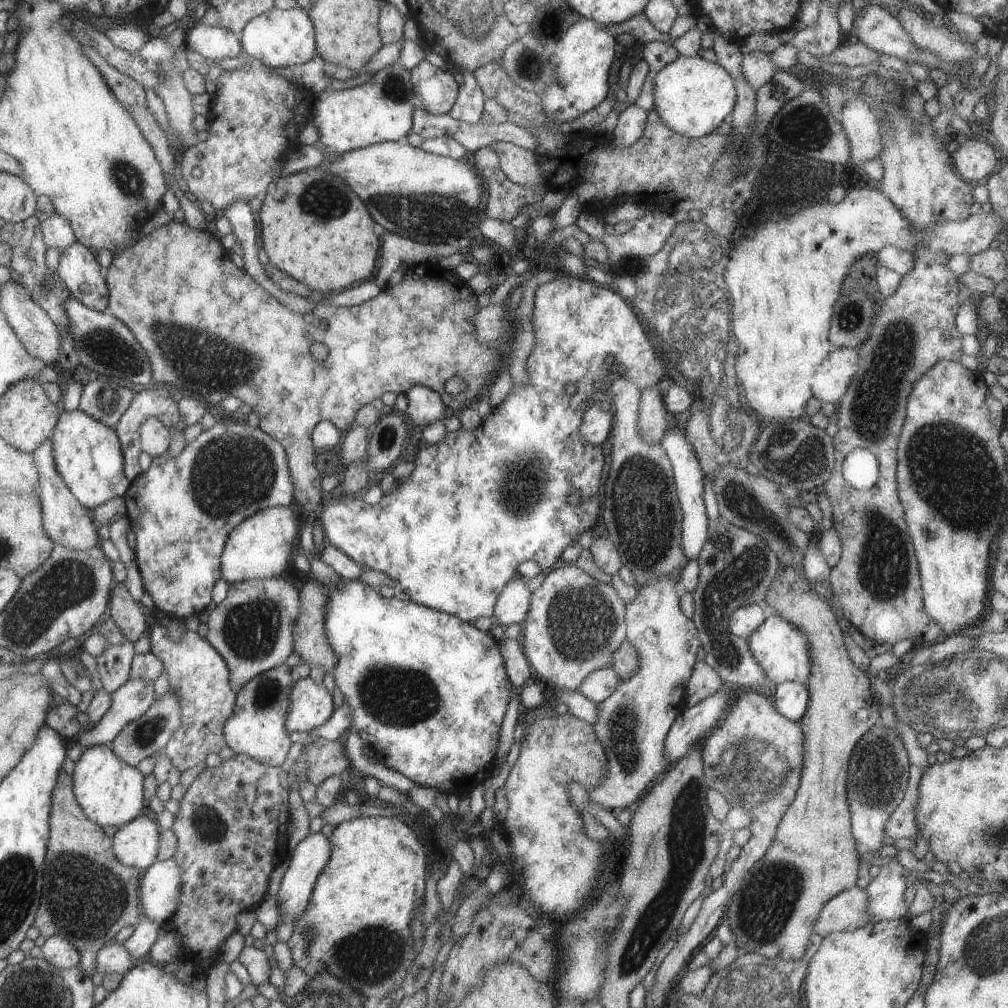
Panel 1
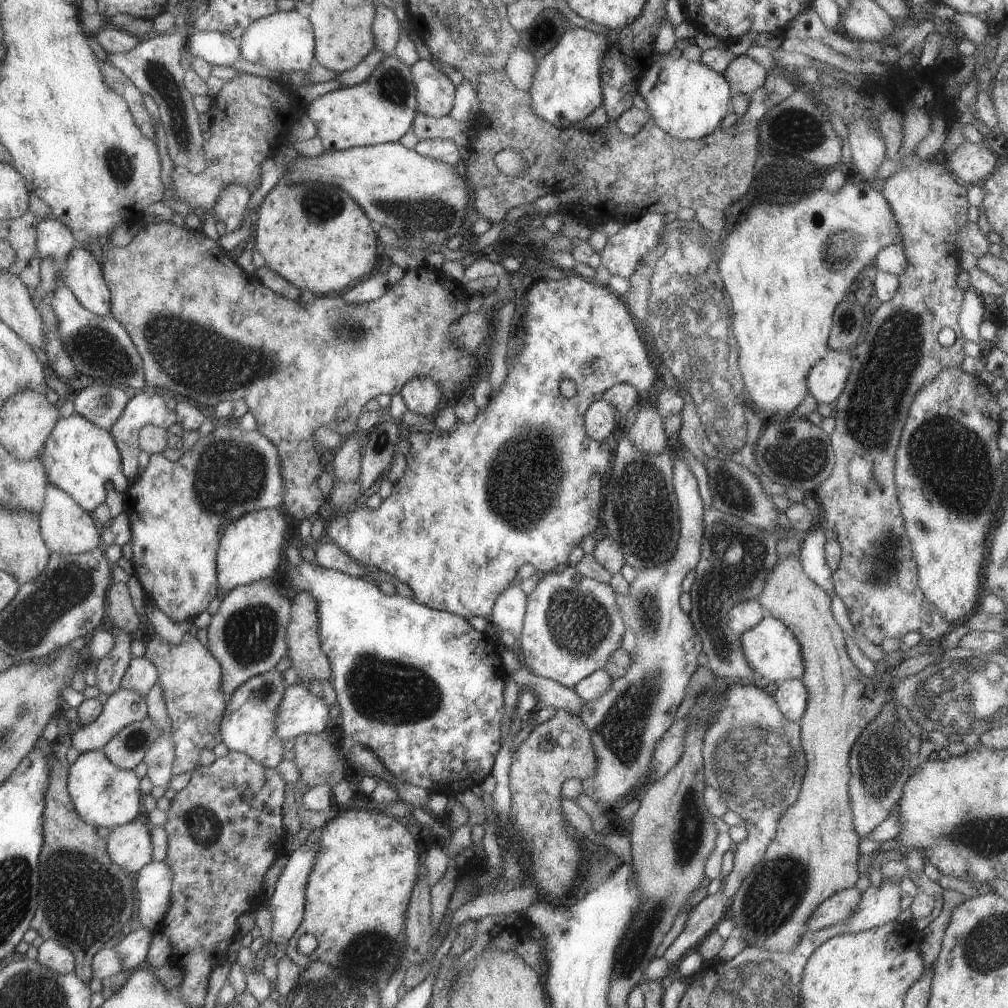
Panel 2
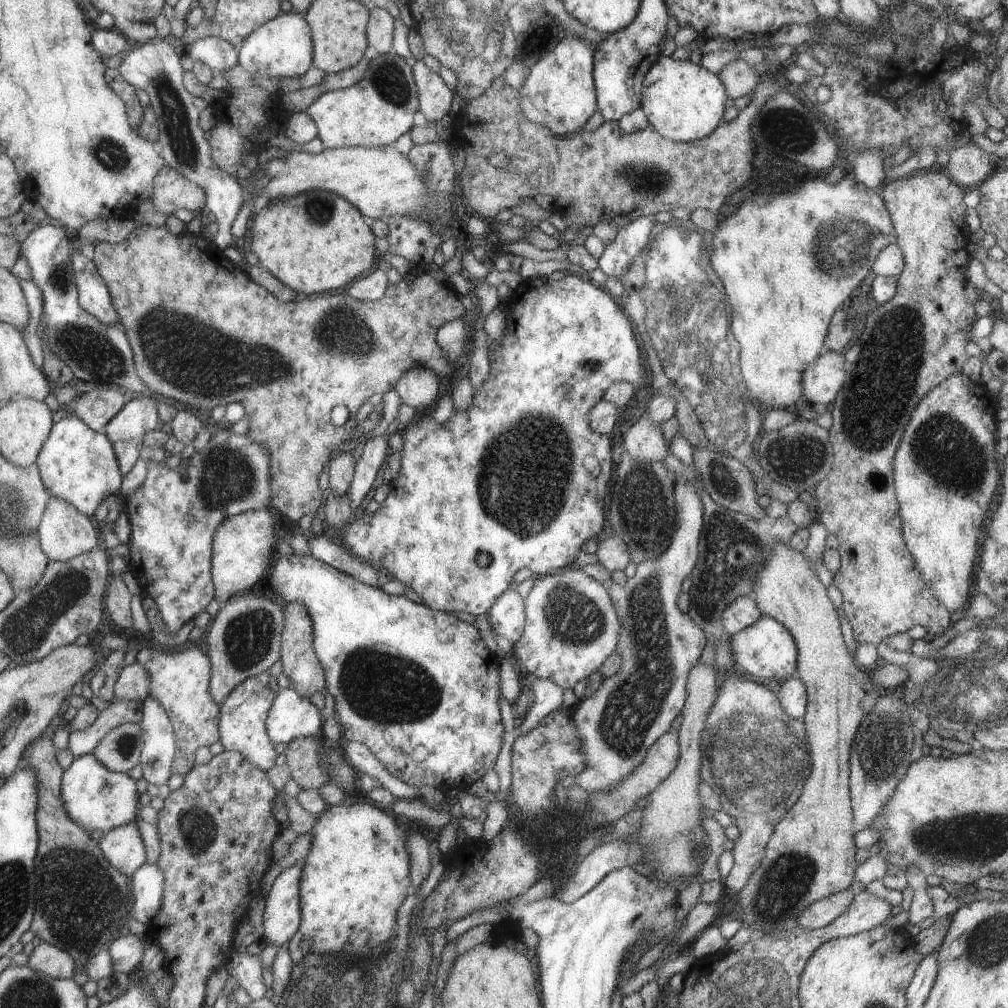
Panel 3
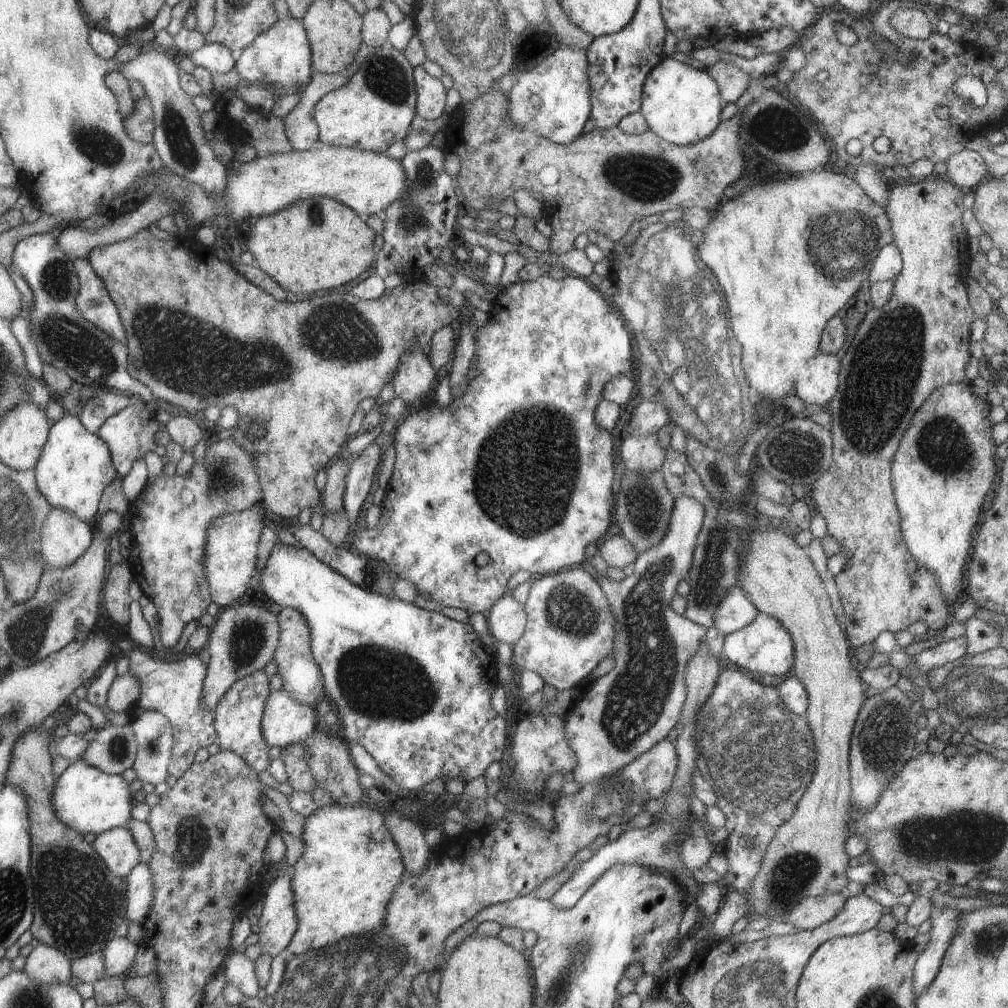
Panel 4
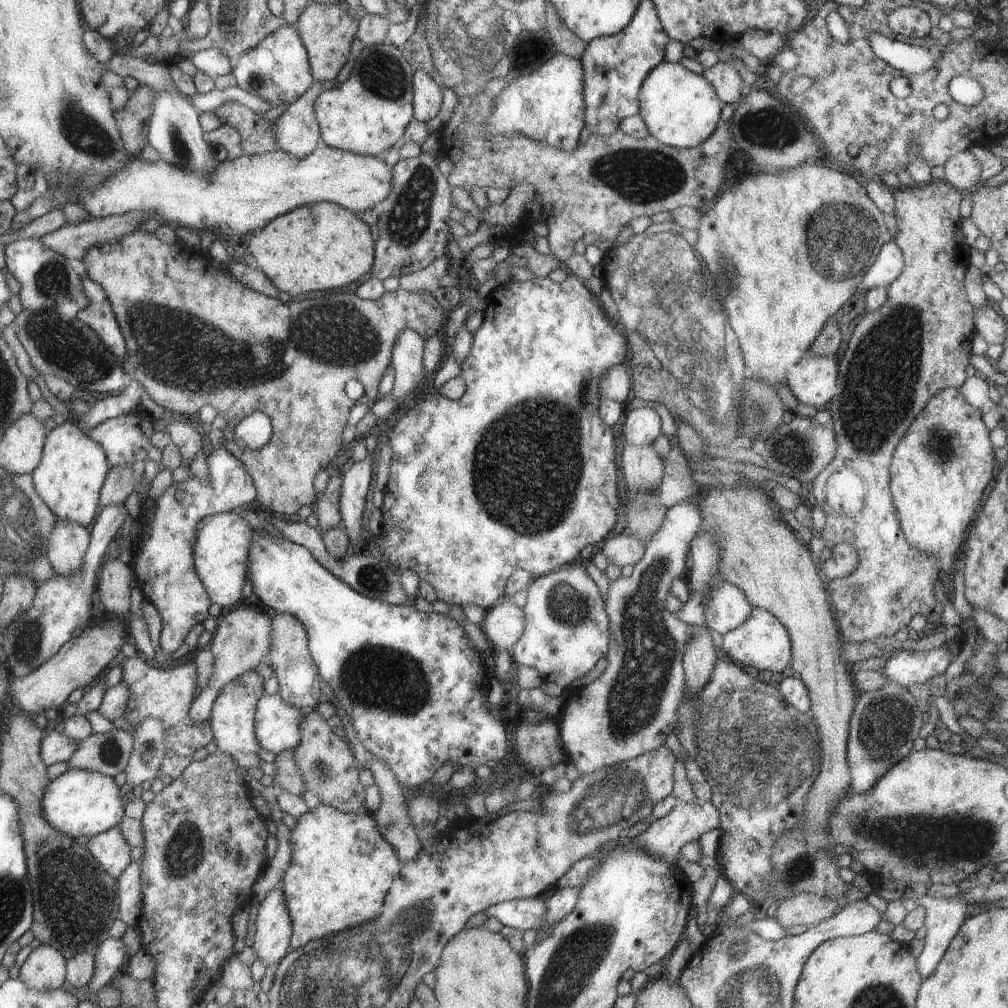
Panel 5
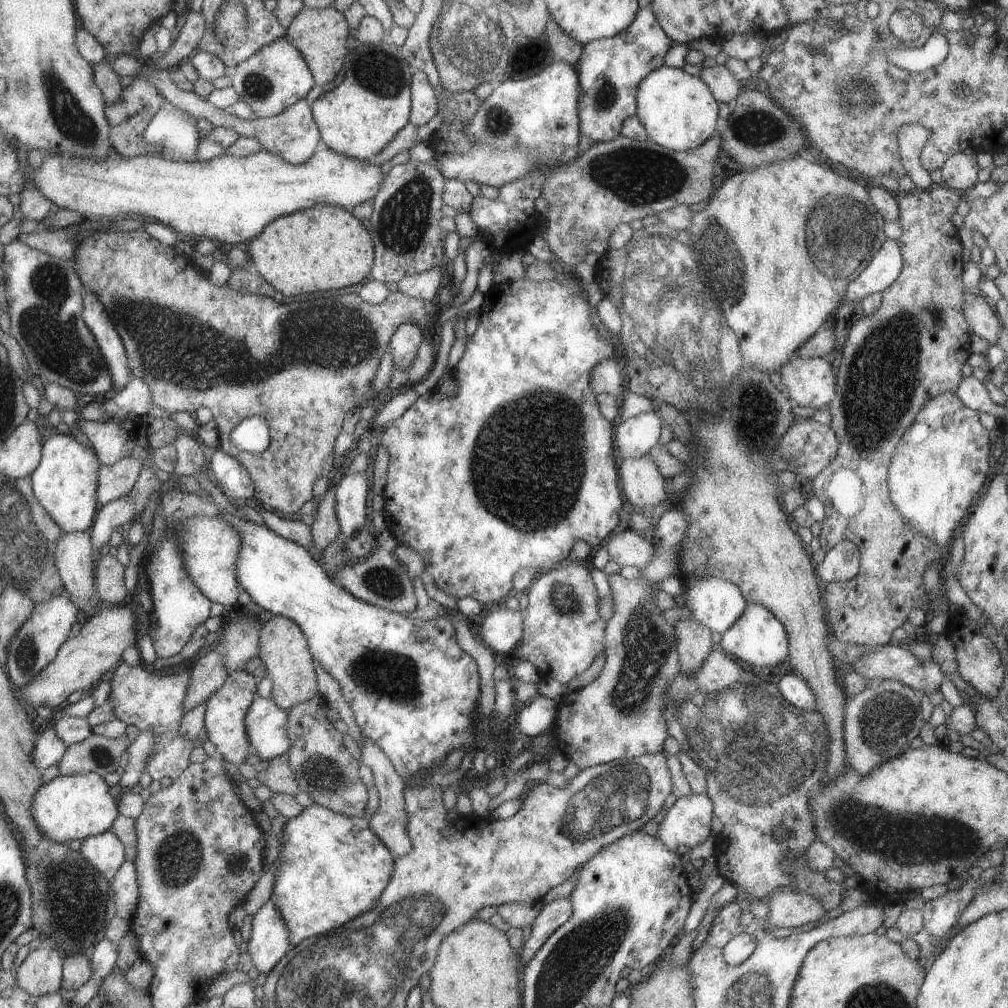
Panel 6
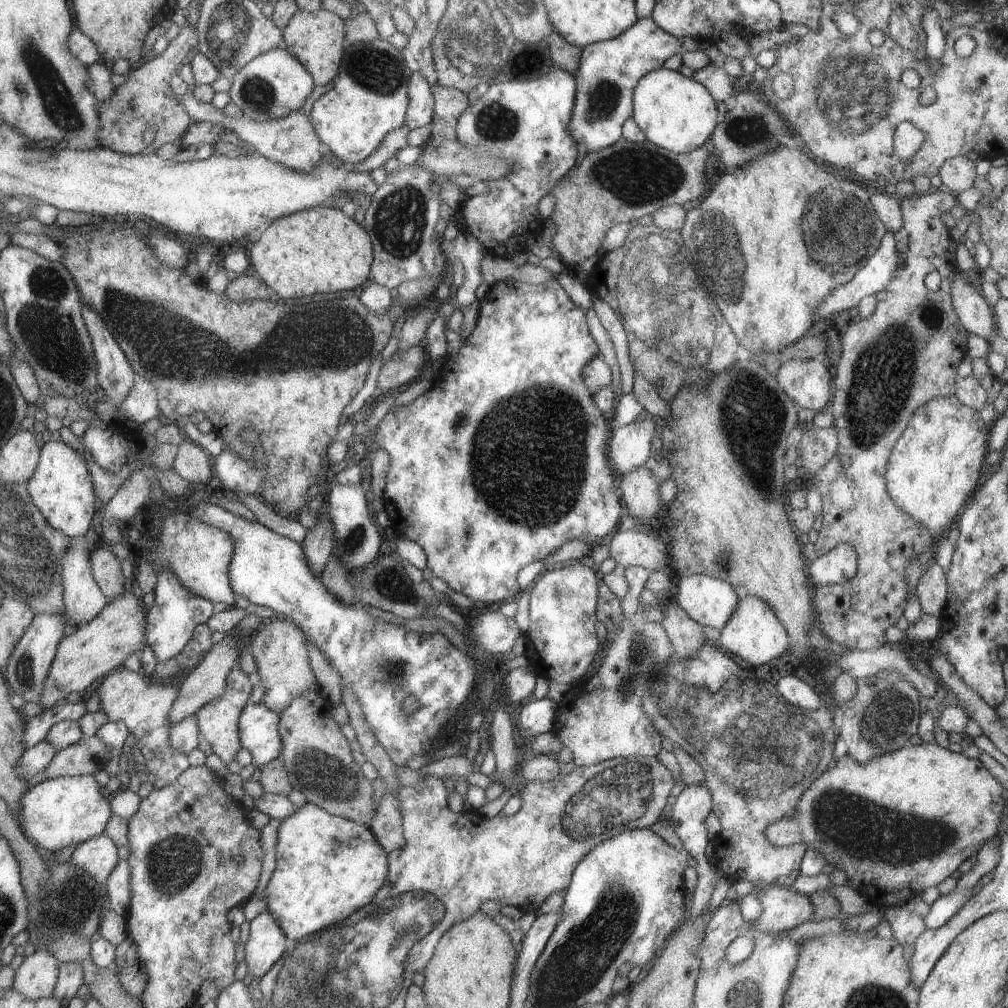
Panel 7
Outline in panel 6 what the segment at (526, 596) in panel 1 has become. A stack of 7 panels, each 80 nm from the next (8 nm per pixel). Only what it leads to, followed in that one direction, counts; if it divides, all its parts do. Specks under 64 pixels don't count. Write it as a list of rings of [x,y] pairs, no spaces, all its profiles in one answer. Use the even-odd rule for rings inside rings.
[[[503,606],[485,616],[479,626],[481,643],[496,657],[512,652],[522,637],[522,618],[519,610],[507,611]]]

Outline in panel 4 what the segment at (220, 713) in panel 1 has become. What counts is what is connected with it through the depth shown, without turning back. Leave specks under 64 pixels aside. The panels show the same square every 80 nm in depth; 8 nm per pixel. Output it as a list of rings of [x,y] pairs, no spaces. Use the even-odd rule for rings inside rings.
[[[131,650],[125,654],[129,658],[128,670],[139,682],[139,698],[133,706],[135,713],[143,710],[161,712],[170,722],[173,732],[171,760],[167,766],[168,774],[179,778],[193,763],[195,750],[216,742],[217,736],[213,724],[214,710],[207,710],[201,704],[201,690],[205,680],[206,667],[195,655],[185,656],[183,660],[162,661],[153,653],[145,650]]]

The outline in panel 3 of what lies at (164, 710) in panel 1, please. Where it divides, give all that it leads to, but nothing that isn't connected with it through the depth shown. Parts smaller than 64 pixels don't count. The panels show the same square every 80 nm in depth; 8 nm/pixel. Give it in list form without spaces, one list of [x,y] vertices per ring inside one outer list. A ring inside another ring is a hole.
[[[138,723],[111,728],[93,748],[93,756],[111,772],[127,773],[139,762],[143,740]]]

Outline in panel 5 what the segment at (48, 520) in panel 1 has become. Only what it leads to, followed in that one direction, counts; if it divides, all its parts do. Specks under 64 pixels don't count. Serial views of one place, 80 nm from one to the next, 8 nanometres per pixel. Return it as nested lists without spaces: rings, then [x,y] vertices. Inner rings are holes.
[[[56,519],[48,536],[46,557],[55,574],[75,577],[90,541],[90,532],[78,524]]]

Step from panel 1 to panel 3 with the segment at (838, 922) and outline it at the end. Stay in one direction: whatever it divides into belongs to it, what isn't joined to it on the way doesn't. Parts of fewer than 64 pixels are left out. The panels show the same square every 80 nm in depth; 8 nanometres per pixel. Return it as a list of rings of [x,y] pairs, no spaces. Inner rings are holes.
[[[850,889],[825,896],[809,904],[807,908],[803,908],[801,914],[796,918],[795,925],[805,930],[826,926],[849,908],[853,898],[855,895]]]

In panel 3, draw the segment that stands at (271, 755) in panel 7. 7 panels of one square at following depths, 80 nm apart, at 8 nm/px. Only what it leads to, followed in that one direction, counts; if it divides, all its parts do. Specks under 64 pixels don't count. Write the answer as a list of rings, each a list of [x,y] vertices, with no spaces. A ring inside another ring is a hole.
[[[293,688],[280,689],[265,720],[271,742],[287,744],[297,736],[321,737],[324,720],[321,710]]]

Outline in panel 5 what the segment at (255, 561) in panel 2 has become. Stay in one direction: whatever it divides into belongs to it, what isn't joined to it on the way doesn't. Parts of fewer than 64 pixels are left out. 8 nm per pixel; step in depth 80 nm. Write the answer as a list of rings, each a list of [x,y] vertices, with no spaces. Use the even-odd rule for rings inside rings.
[[[224,512],[206,516],[196,524],[196,539],[192,559],[195,574],[199,577],[211,603],[233,606],[241,601],[241,588],[246,580],[246,558],[252,539],[252,530],[237,512]]]

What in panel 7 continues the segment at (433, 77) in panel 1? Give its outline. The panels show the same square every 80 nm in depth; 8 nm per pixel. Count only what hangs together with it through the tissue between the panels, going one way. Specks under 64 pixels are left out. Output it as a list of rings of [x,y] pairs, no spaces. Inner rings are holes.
[[[411,73],[407,83],[408,105],[406,106],[404,123],[409,129],[419,128],[431,122],[434,100],[430,84],[419,73]]]

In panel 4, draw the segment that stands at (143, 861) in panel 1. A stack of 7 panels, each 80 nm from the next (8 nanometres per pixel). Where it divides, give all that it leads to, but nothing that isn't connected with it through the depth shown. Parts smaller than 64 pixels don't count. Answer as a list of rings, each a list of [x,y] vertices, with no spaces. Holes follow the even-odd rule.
[[[115,827],[101,832],[90,844],[105,866],[115,876],[124,878],[139,863],[139,848],[133,840],[127,828]]]

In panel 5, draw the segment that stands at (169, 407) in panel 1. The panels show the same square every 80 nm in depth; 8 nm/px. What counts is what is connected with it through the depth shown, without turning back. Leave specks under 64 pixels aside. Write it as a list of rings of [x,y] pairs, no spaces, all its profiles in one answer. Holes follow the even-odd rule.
[[[140,406],[139,409],[131,411],[126,415],[119,415],[112,419],[105,419],[103,422],[96,424],[93,428],[80,425],[81,430],[102,448],[105,460],[109,467],[119,465],[132,465],[135,461],[153,460],[159,461],[161,453],[150,443],[149,434],[152,434],[152,418],[150,414]]]

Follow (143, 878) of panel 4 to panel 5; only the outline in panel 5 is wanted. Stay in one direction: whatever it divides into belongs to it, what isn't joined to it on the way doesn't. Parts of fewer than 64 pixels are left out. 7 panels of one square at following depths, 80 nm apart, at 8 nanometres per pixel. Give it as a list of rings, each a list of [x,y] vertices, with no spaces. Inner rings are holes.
[[[133,861],[116,878],[118,916],[126,926],[136,925],[141,912],[142,894],[140,889],[140,866]]]

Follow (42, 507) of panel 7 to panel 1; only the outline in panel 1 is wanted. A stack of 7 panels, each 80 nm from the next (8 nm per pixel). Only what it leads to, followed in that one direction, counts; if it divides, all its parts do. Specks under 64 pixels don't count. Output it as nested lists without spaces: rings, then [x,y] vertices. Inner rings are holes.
[[[79,409],[72,410],[71,412],[61,410],[50,438],[55,470],[63,478],[65,486],[79,501],[79,504],[82,504],[86,509],[91,508],[93,510],[96,506],[103,504],[109,499],[115,497],[123,498],[125,491],[129,488],[130,480],[123,472],[120,444],[112,426],[106,427],[102,425]]]

